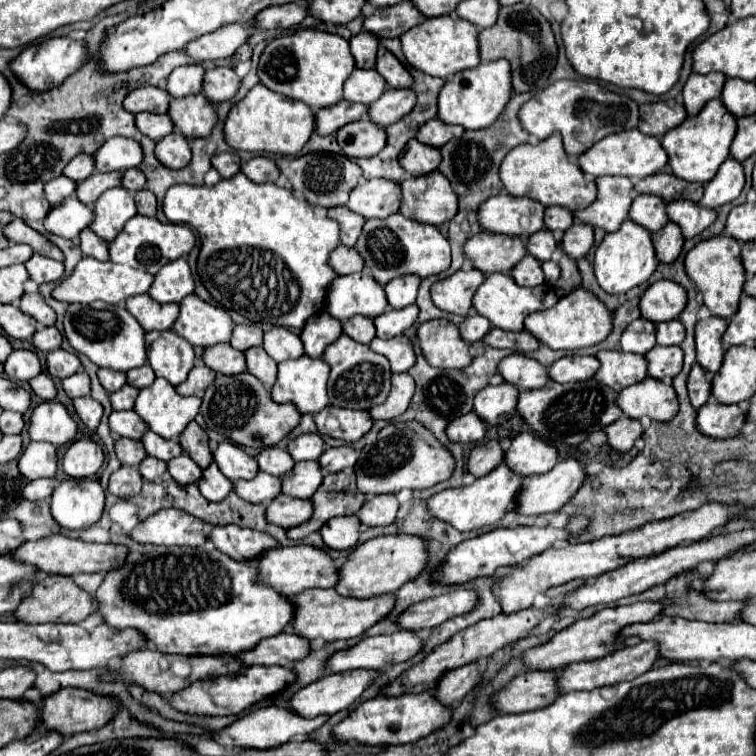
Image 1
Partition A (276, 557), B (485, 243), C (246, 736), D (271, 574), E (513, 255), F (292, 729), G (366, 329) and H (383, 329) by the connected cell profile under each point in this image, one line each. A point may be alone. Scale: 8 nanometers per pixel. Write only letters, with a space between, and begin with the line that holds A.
A D
B E
C F
G
H

